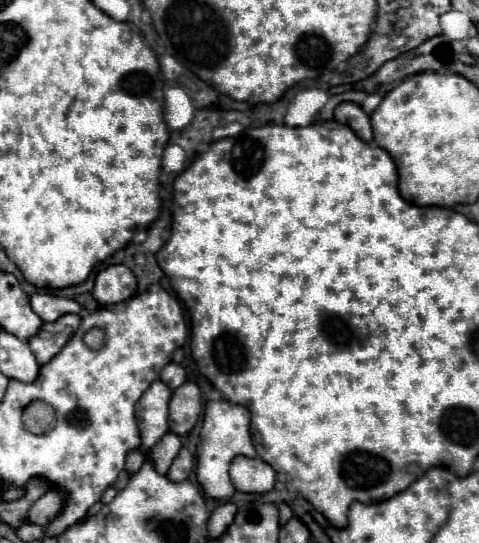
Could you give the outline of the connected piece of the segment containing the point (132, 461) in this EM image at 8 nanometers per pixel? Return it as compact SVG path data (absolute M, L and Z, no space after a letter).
M140 451L128 453L128 457L126 457L126 471L128 471L130 475L134 475L140 467L142 467L142 453L140 453Z

